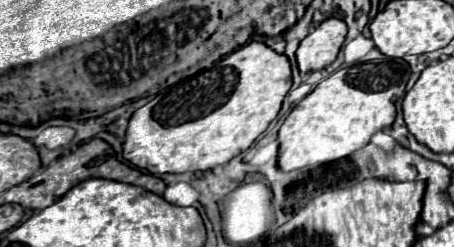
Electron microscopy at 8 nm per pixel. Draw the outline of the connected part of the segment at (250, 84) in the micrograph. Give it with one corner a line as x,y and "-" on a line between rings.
252,41
222,57
212,69
184,79
182,83
158,93
152,101
140,107
129,120
122,155
138,169
146,169
152,175
208,171
216,165
226,165
236,155
246,151
256,141
256,137
266,131
270,121
276,119
282,101
292,87
291,73
291,65
286,55
278,55
268,45

